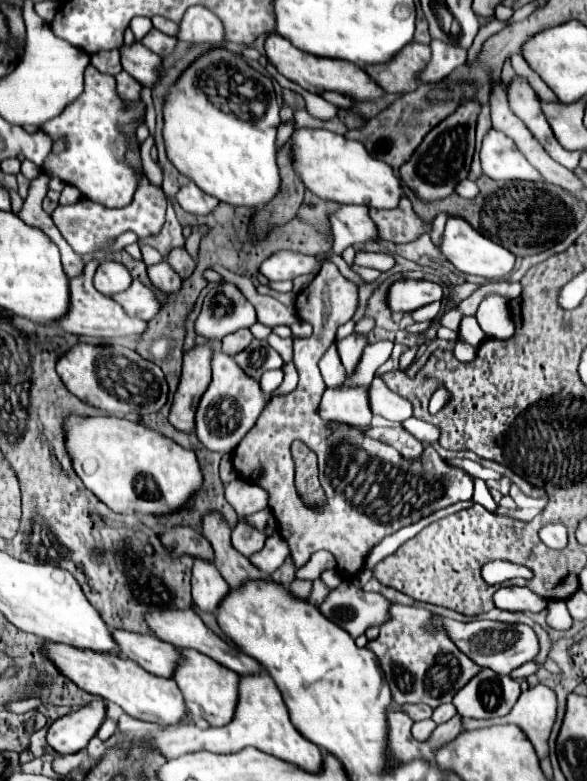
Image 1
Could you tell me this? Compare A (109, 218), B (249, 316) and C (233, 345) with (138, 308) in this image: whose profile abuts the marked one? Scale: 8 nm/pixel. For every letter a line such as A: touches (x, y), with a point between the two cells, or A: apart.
A: apart
B: apart
C: apart

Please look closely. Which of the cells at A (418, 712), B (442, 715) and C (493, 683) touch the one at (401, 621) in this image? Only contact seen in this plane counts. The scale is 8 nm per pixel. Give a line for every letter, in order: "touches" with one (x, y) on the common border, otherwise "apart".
A: touches (416, 703)
B: touches (442, 704)
C: touches (465, 685)

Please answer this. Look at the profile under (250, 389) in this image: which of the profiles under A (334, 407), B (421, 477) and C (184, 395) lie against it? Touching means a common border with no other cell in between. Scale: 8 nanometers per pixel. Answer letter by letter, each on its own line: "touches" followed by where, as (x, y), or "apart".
A: apart
B: touches (253, 426)
C: touches (205, 389)

